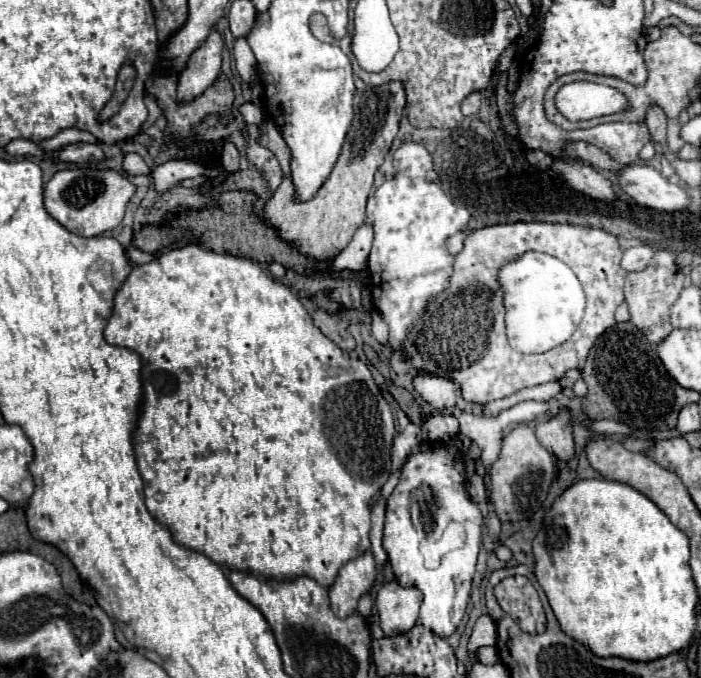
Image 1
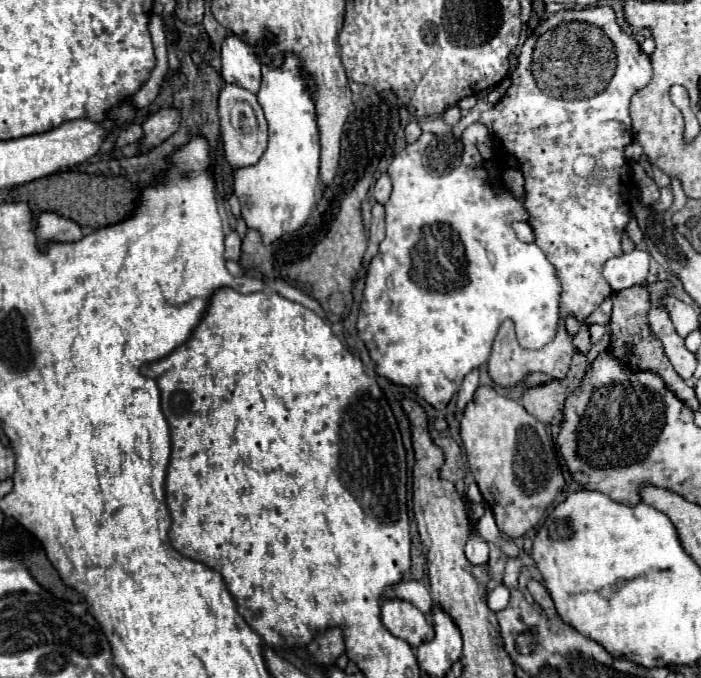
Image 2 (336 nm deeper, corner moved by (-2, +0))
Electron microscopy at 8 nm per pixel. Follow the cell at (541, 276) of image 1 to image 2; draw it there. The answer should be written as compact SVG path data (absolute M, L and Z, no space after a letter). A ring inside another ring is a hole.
M472 123L464 129L461 141L464 144L462 153L462 161L460 167L446 171L443 173L430 173L428 169L424 169L422 165L422 153L429 146L430 142L435 138L432 133L422 133L418 137L416 143L406 145L390 163L388 173L392 177L392 195L386 203L386 237L380 243L378 255L372 259L370 269L368 269L368 277L366 277L366 287L364 287L364 299L360 305L360 315L358 315L358 335L362 337L362 341L366 343L370 357L376 361L376 373L390 379L392 383L402 383L406 387L410 387L414 393L418 393L422 399L426 399L432 407L436 409L444 409L448 405L448 401L452 399L452 395L458 391L464 375L468 371L472 371L472 367L480 367L488 361L490 357L490 347L494 343L496 331L500 327L500 323L508 317L514 322L516 337L521 347L527 349L540 349L544 347L544 343L550 343L556 335L558 329L558 299L560 299L560 281L556 279L556 271L554 267L548 263L548 259L544 257L542 249L536 243L522 243L514 229L512 223L514 221L528 221L528 213L524 209L524 205L514 199L514 195L506 189L498 189L494 187L494 179L500 175L500 171L496 169L496 161L498 161L498 151L500 151L500 139L496 137L494 131L490 131L486 125L482 123ZM412 249L416 249L416 269L412 265Z

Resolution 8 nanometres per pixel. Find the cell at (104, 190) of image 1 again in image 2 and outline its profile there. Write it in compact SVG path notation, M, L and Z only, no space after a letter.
M46 211L38 215L38 223L36 223L36 241L38 247L46 247L46 243L62 243L62 241L80 241L82 239L82 231L76 223Z

